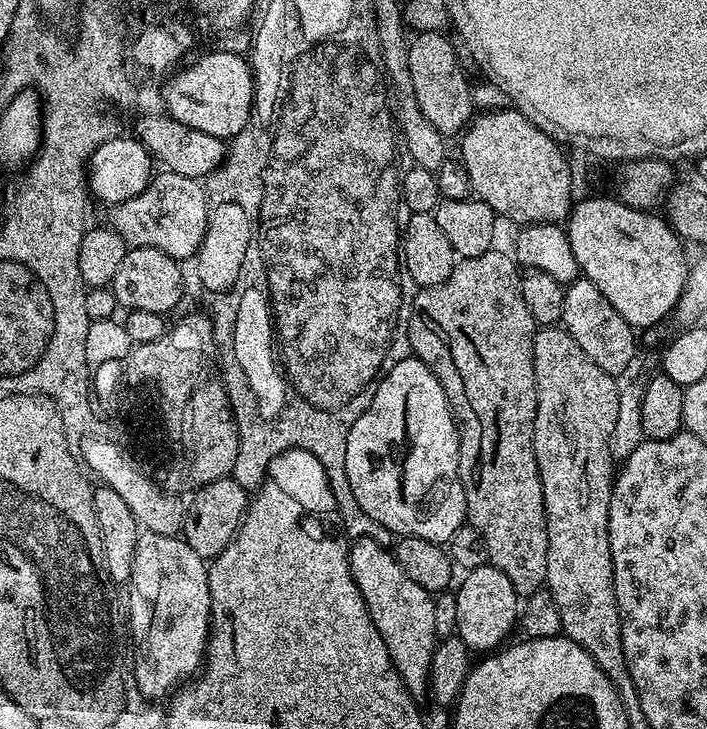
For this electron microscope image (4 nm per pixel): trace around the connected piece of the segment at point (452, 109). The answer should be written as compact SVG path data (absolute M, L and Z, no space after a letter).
M443 31L417 32L411 37L408 53L415 97L426 120L445 138L463 133L474 116L473 85L468 84L468 76L460 65L462 56L457 45Z

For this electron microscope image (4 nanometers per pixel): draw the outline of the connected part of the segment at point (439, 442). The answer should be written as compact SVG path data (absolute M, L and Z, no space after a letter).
M409 358L398 362L398 366L394 366L394 370L390 370L390 374L386 374L386 378L380 383L370 406L360 415L358 422L354 422L354 426L350 426L350 434L346 434L346 478L350 482L350 490L354 490L354 498L358 498L358 506L362 506L362 510L366 510L366 514L370 514L370 518L374 518L374 522L378 522L382 527L387 528L389 533L395 534L397 537L426 538L430 542L444 546L454 534L454 530L458 530L465 524L468 503L460 481L460 429L452 414L452 408L448 405L441 377L437 373L431 372L421 360Z

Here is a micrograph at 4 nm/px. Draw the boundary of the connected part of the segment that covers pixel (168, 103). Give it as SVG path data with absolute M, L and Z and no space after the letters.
M208 52L198 57L188 69L179 72L171 77L173 80L164 88L163 111L167 115L186 126L194 126L194 130L202 130L202 134L214 134L214 138L223 141L238 135L248 125L248 115L252 113L254 103L254 81L252 67L243 55L240 57L236 52Z

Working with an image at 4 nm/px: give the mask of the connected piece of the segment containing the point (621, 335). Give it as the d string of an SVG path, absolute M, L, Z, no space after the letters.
M577 278L564 289L564 305L562 306L562 326L582 346L582 351L586 353L586 358L594 362L594 366L599 366L601 370L606 370L606 374L619 377L620 372L624 372L632 364L632 359L636 356L636 336L637 333L606 302L602 290L594 286L594 282L583 278Z

